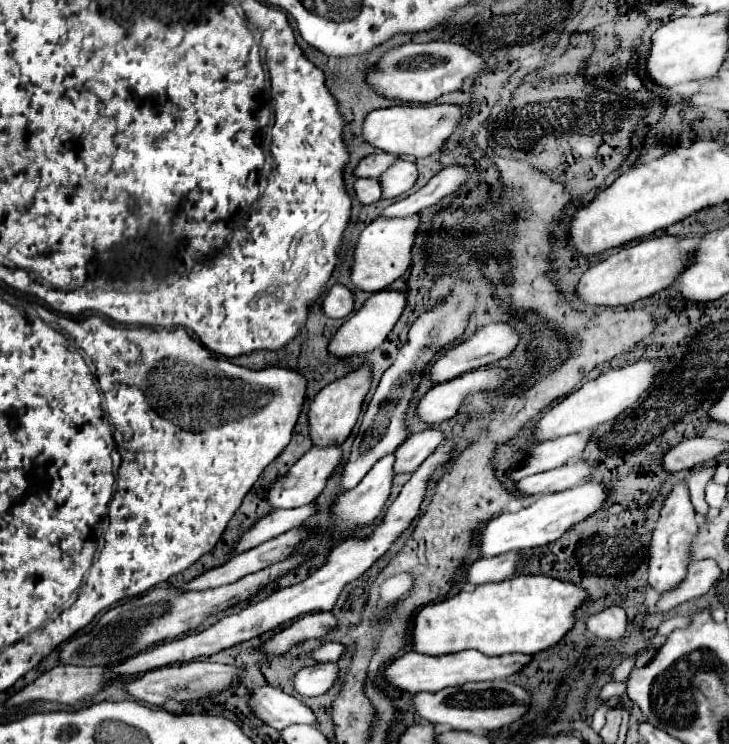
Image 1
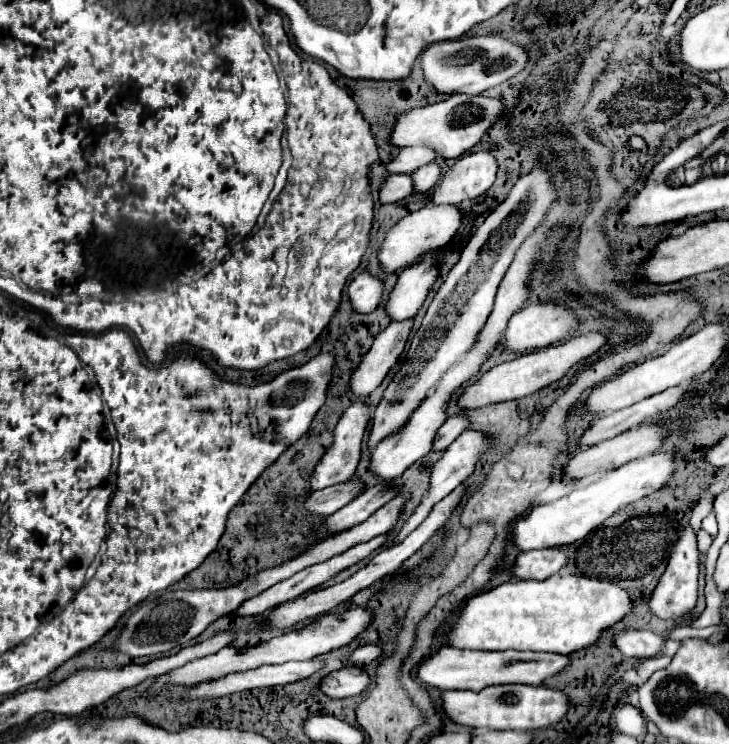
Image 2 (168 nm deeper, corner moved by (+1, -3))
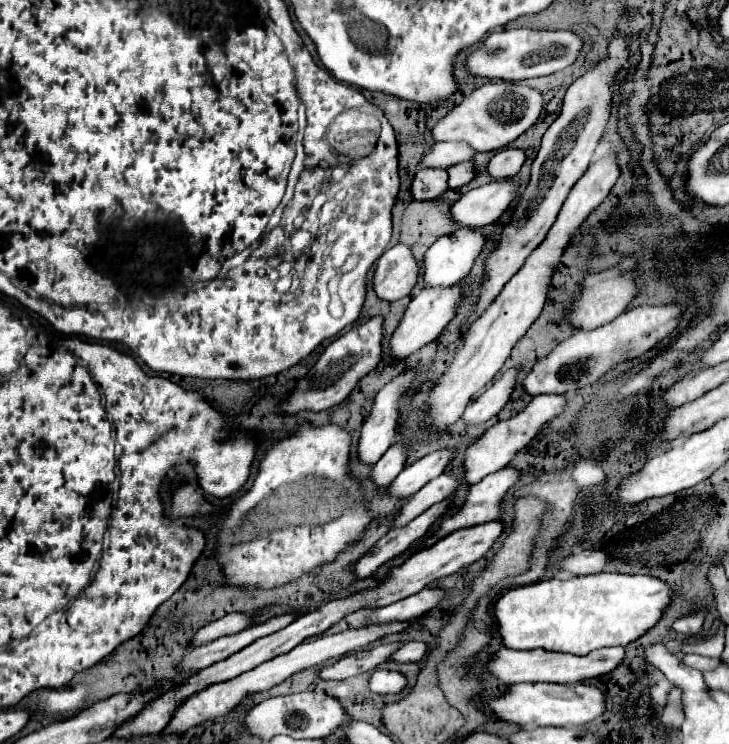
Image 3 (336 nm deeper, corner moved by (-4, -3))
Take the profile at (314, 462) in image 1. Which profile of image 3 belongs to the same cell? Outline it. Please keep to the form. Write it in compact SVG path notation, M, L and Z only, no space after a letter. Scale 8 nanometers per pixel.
M403 372L373 398L357 444L357 458L361 464L375 464L391 446L397 428L397 400L413 386L413 380L413 372Z

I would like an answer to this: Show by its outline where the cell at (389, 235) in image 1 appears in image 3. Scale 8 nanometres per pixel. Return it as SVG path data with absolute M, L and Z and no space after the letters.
M495 180L481 188L469 190L449 212L457 224L469 228L483 228L495 222L517 200L517 184L511 180Z

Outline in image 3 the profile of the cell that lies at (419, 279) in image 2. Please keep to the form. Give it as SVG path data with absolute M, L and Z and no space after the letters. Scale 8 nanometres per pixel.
M459 228L439 238L423 256L421 280L427 288L449 288L469 274L473 260L483 248L483 232Z

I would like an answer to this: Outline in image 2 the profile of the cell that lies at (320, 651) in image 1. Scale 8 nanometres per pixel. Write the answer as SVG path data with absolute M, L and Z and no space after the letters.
M360 646L360 648L356 648L352 652L350 660L356 666L364 666L364 664L370 664L370 662L378 660L380 656L382 656L382 648L380 646Z

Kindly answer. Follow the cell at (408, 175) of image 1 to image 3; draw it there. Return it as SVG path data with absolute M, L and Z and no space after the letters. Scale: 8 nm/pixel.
M459 162L451 168L447 168L447 174L449 174L447 186L449 188L459 188L459 186L473 180L473 164L471 162Z

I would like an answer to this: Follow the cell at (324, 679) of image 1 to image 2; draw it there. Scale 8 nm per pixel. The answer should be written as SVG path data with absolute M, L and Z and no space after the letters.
M348 666L326 676L320 684L320 690L330 698L346 698L364 692L368 684L370 684L370 676L362 668Z

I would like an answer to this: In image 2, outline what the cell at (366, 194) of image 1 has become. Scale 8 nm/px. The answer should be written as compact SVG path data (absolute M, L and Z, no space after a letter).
M390 174L386 178L386 184L380 188L380 202L398 202L410 194L414 194L414 182L410 174Z

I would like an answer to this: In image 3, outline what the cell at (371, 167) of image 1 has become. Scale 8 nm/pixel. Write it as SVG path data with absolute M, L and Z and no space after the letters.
M435 142L421 160L421 168L449 168L457 162L471 160L475 152L463 142Z

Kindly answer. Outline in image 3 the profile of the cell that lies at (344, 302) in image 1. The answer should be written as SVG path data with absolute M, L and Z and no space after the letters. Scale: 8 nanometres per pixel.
M405 244L389 248L379 260L373 274L373 290L379 300L395 302L405 298L417 282L419 266Z

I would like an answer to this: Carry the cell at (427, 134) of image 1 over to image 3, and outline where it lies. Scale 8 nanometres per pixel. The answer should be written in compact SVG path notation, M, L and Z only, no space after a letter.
M497 82L485 84L467 94L455 108L451 108L431 130L435 142L467 142L475 152L499 150L531 128L543 110L543 96L539 90L513 84Z

